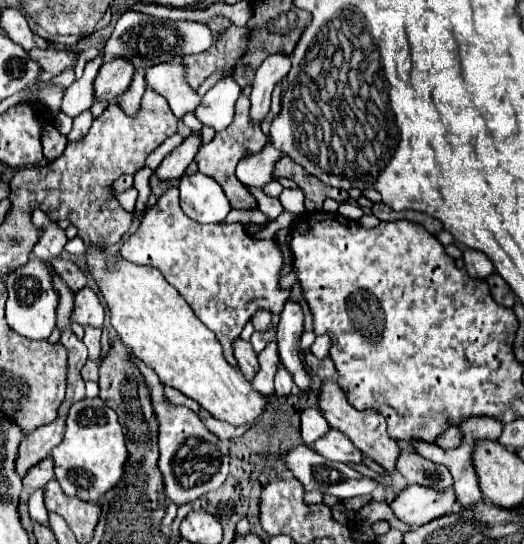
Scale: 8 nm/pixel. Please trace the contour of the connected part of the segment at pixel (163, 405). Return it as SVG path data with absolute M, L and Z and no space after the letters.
M133 356L133 362L139 364L139 370L151 388L153 408L155 408L157 420L161 424L159 470L163 474L167 498L171 502L175 502L177 506L181 506L181 504L197 500L199 496L203 496L207 492L217 490L229 474L227 444L223 440L219 440L215 434L209 434L209 430L205 430L205 424L201 422L201 418L197 418L197 414L193 414L193 410L185 410L181 406L169 406L169 402L165 402L165 396L161 394L161 386L159 386L161 382L159 382L157 374L153 374L153 370L149 370L145 364L141 364L141 360L135 356Z

